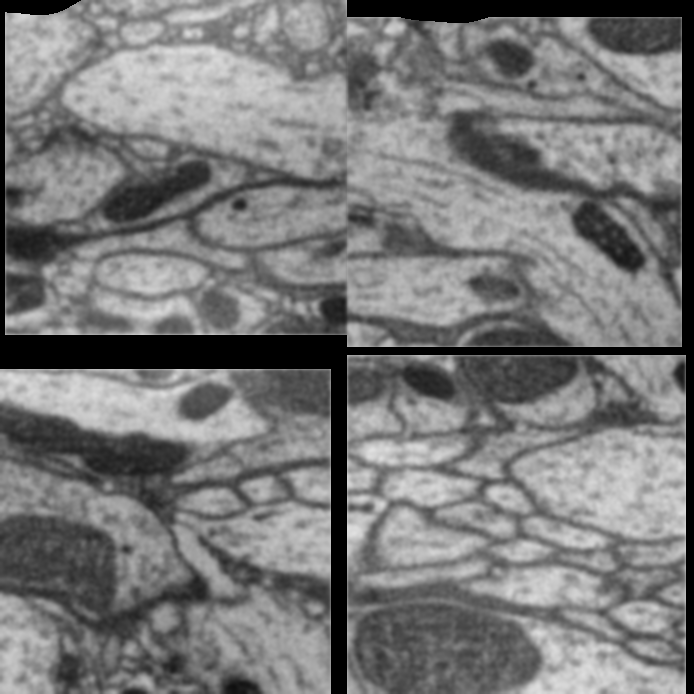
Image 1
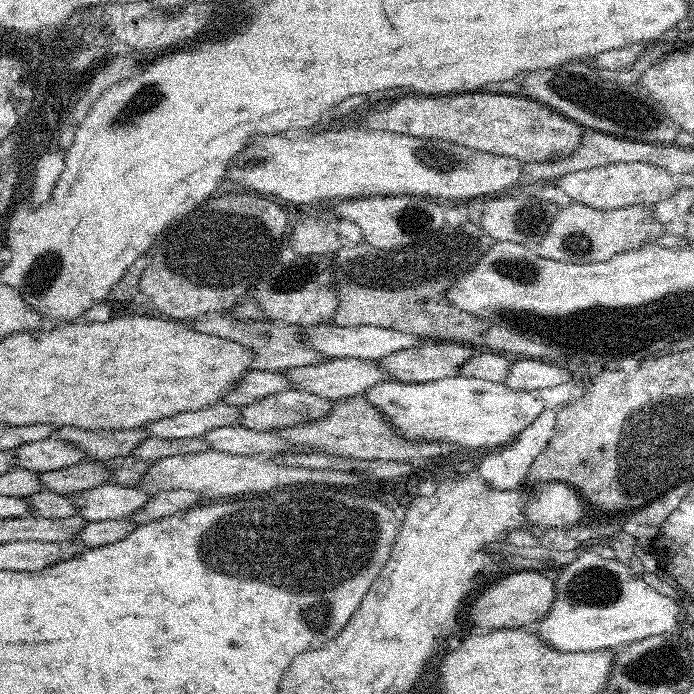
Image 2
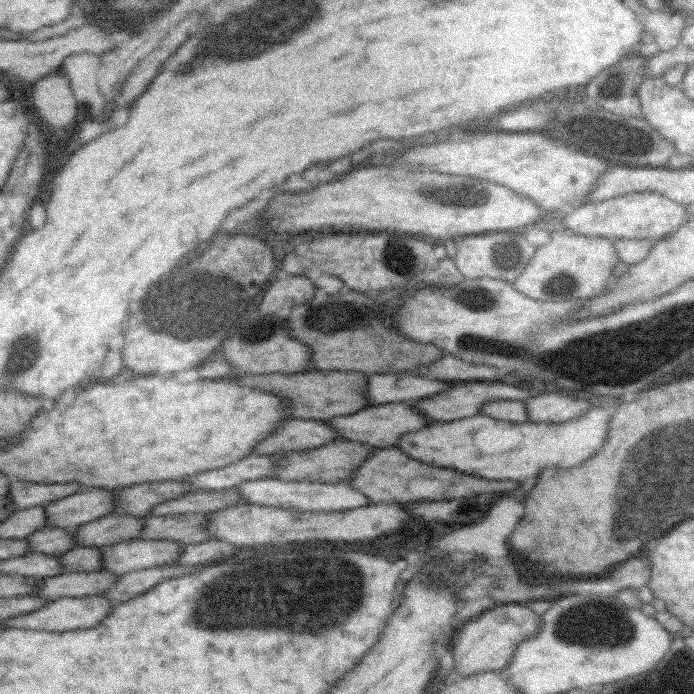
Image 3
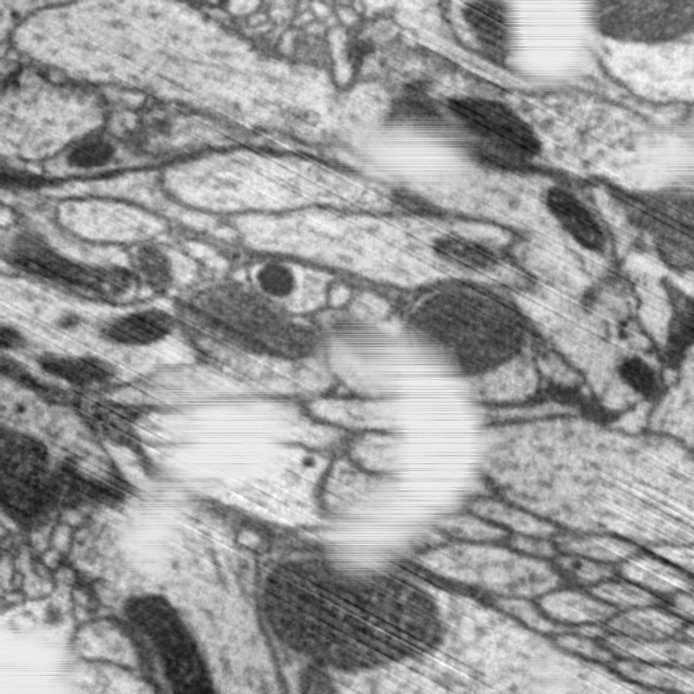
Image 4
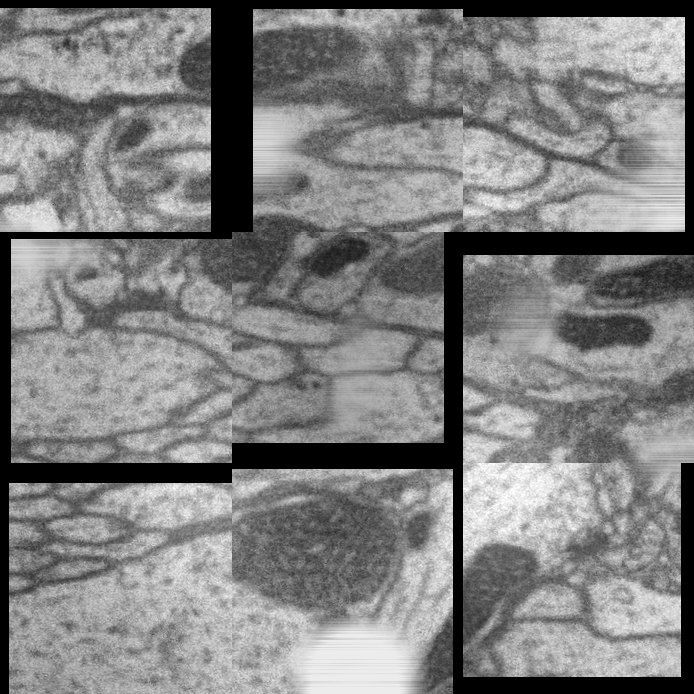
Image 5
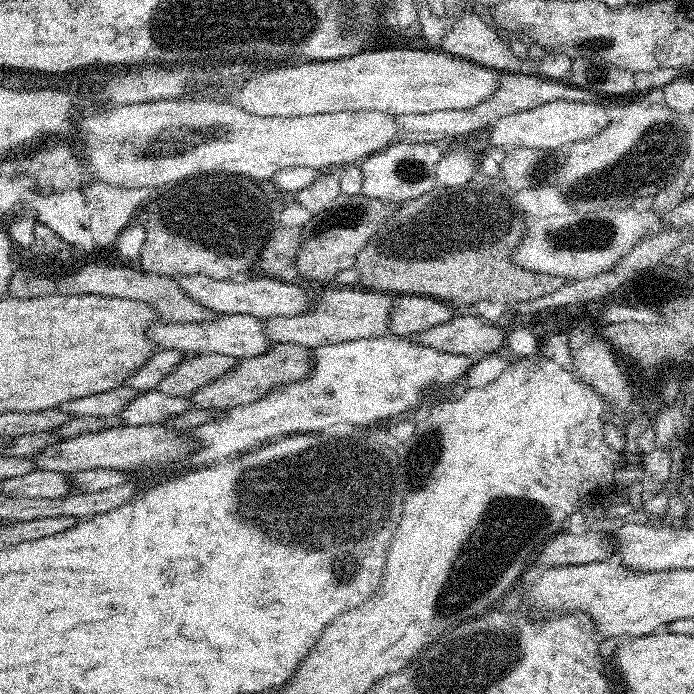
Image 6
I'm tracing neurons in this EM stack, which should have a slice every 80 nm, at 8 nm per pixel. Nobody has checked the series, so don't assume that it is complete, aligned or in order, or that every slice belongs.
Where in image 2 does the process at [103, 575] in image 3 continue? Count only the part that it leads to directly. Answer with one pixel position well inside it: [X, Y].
[16, 529]

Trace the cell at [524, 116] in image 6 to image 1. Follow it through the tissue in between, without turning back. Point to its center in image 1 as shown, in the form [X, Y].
[148, 276]

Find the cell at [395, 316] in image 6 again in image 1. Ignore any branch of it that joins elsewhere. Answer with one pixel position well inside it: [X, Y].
[264, 488]

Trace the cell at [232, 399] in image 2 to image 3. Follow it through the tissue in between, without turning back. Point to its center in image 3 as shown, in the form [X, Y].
[297, 435]

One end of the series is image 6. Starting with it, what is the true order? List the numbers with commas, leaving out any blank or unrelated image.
6, 5, 4, 1, 2, 3

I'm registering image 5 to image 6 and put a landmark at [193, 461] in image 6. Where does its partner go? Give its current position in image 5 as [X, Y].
[216, 515]

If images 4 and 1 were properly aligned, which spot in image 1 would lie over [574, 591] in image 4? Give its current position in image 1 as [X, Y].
[657, 596]

